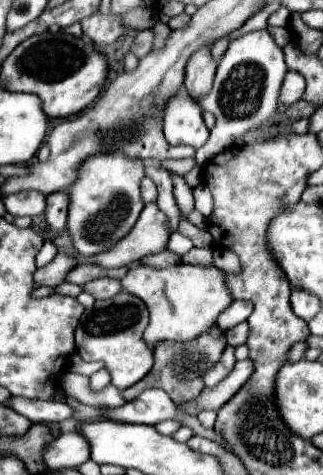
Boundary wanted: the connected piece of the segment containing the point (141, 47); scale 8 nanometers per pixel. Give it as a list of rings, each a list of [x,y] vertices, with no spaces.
[[[152,29],[138,31],[138,35],[136,35],[134,41],[132,41],[130,51],[132,51],[138,59],[142,59],[144,55],[148,55],[148,53],[152,51],[152,41],[154,41],[154,33],[152,33]]]

